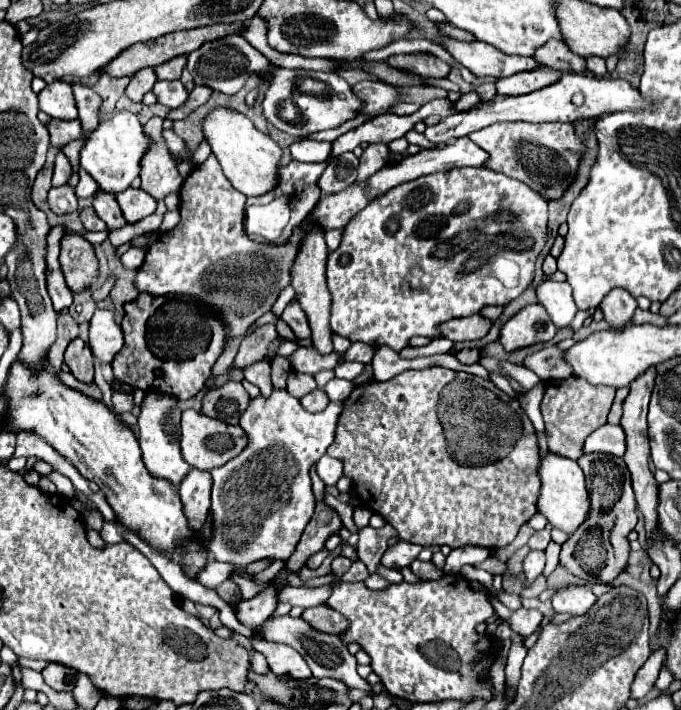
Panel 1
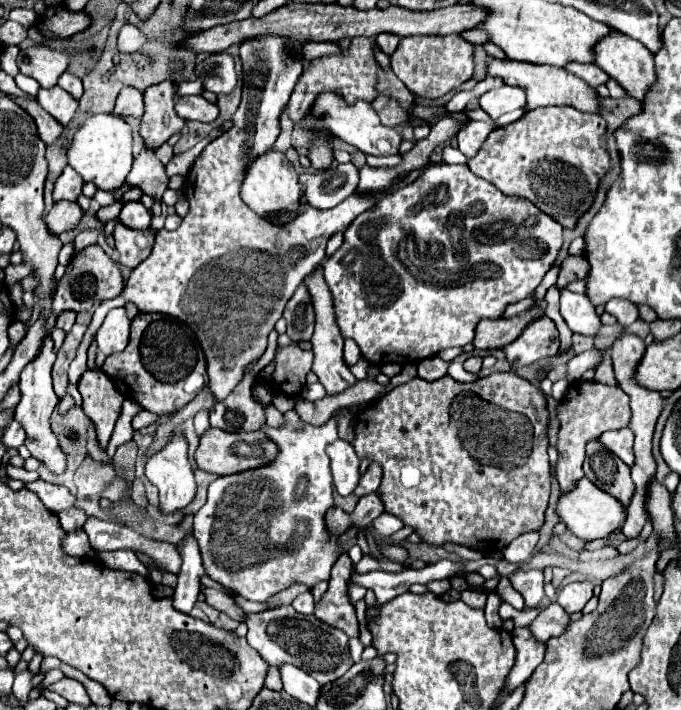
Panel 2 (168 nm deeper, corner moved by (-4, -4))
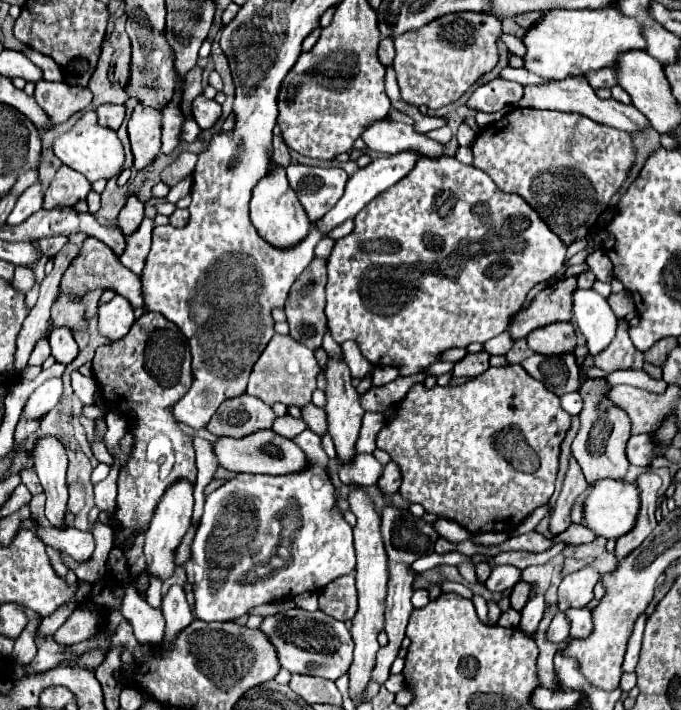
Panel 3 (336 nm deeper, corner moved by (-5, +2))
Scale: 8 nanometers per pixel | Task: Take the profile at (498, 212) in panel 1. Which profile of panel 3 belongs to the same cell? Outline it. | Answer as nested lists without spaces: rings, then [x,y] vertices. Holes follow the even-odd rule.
[[[440,156],[440,158],[420,158],[414,166],[414,170],[394,184],[390,190],[382,192],[370,206],[360,210],[360,214],[354,218],[354,230],[336,240],[334,250],[328,258],[328,284],[326,284],[326,316],[328,316],[328,328],[332,332],[332,338],[342,344],[344,340],[356,340],[364,358],[374,366],[394,366],[400,370],[400,376],[410,376],[420,372],[420,368],[430,366],[436,356],[448,348],[466,348],[472,342],[486,342],[498,334],[502,334],[508,326],[508,320],[518,312],[526,300],[528,290],[548,280],[552,274],[556,274],[564,260],[566,260],[568,244],[564,244],[550,228],[548,224],[538,218],[538,212],[518,194],[506,194],[498,190],[492,182],[492,178],[474,168],[458,162],[454,156]]]

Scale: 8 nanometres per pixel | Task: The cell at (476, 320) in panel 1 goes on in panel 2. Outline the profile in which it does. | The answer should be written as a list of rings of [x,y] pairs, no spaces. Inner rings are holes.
[[[537,306],[511,318],[481,320],[477,324],[473,344],[479,350],[501,350],[513,340],[517,340],[517,336],[521,336],[521,332],[525,330],[525,326],[529,326],[533,320],[541,316],[545,316],[545,306]]]

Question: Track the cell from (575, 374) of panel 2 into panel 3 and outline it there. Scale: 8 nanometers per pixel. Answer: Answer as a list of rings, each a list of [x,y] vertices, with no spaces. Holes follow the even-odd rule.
[[[620,320],[620,326],[617,327],[616,338],[612,340],[612,344],[602,350],[600,354],[592,356],[594,358],[594,366],[604,370],[606,374],[614,372],[614,370],[626,370],[632,368],[634,362],[634,344],[630,342],[628,336],[628,326]]]

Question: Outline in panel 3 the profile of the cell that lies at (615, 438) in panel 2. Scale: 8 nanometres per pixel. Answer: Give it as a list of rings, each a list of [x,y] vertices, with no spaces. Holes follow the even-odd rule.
[[[630,436],[626,442],[626,456],[628,462],[634,466],[650,466],[650,436]]]

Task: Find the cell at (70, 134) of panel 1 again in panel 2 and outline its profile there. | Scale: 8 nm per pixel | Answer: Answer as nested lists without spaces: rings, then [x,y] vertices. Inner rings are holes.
[[[9,94],[9,98],[13,102],[17,102],[19,106],[23,106],[29,116],[33,116],[35,124],[37,124],[37,132],[39,132],[39,138],[45,142],[45,144],[53,144],[61,132],[63,132],[63,126],[57,124],[57,120],[53,120],[39,104],[35,98],[23,98],[23,96],[15,96],[15,94]]]

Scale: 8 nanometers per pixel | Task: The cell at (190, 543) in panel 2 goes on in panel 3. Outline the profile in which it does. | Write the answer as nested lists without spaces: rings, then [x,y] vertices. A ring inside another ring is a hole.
[[[172,586],[168,594],[162,598],[160,606],[164,618],[166,618],[166,634],[168,642],[178,634],[178,630],[184,630],[194,618],[192,618],[192,608],[186,600],[186,592],[182,586]]]

